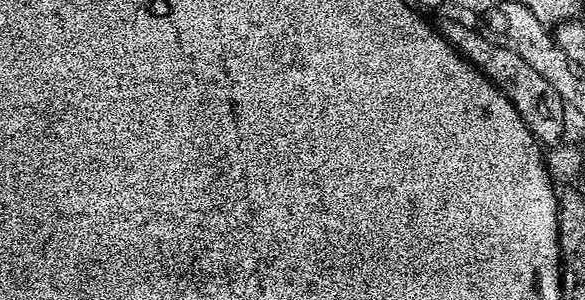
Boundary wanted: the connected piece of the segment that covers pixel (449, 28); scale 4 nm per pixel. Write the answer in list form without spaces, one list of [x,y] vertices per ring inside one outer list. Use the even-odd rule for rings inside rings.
[[[454,17],[440,27],[440,34],[473,67],[477,67],[490,78],[501,89],[502,95],[508,97],[508,101],[512,101],[516,113],[520,113],[524,125],[528,125],[528,129],[538,138],[539,143],[558,145],[563,142],[562,134],[566,131],[566,115],[568,116],[566,103],[560,93],[556,93],[556,89],[552,89],[552,85],[548,85],[548,81],[544,81],[544,77],[540,77],[540,73],[536,73],[536,69],[532,69],[532,65],[528,65],[524,57],[520,57],[520,53],[512,53],[512,49],[496,45],[487,35],[482,35],[474,27],[467,27]]]

